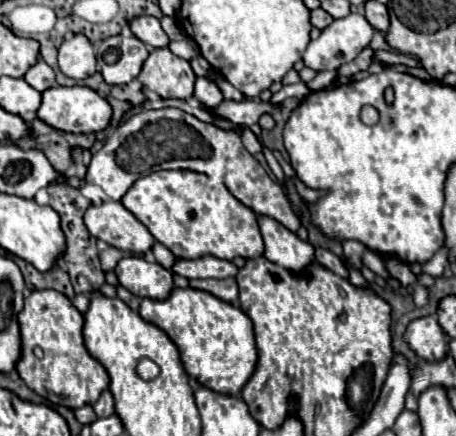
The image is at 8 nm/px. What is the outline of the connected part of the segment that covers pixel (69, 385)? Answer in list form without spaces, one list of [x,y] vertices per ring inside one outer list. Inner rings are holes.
[[[33,291],[25,299],[25,307],[19,313],[21,343],[23,353],[17,363],[19,377],[31,387],[37,395],[49,399],[55,405],[69,409],[79,409],[83,405],[93,405],[101,391],[109,387],[109,375],[105,367],[95,361],[83,345],[83,315],[73,307],[73,303],[59,291]],[[35,349],[43,351],[39,359]]]

